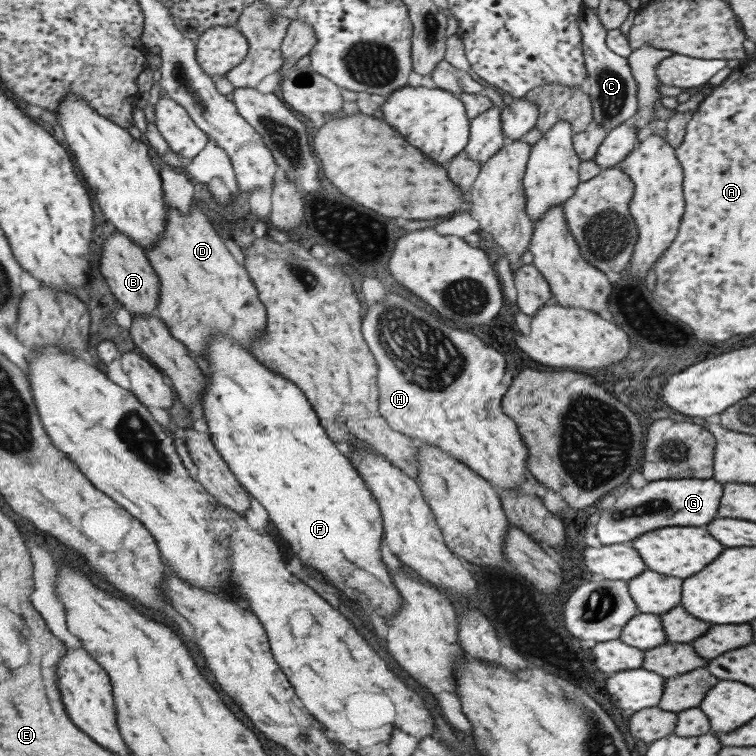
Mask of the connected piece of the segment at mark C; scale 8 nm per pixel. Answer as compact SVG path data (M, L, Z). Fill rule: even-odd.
M584 7L577 17L577 28L581 32L581 52L585 64L585 79L579 86L582 92L589 95L591 103L592 122L605 130L605 135L621 123L629 122L637 111L637 83L631 75L627 59L609 50L605 44L608 31L601 25L596 9Z

